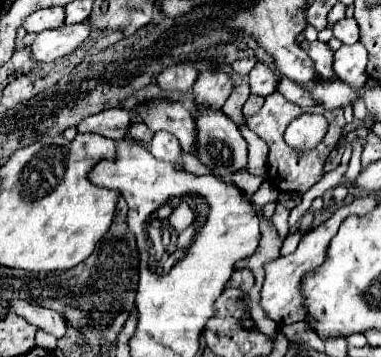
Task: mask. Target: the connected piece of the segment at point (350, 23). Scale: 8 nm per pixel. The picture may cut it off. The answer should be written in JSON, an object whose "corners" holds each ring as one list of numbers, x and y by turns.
{"corners":[[344,18,344,20,336,22,332,30,334,30,334,36,338,40,342,40,344,44,354,44,360,38,360,30,358,30,358,24,354,18]]}

